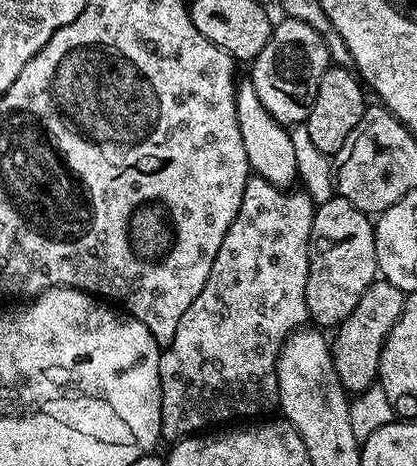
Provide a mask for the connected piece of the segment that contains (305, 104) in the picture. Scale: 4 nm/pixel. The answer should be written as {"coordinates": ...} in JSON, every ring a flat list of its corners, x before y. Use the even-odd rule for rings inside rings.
{"coordinates":[[282,18,270,29,268,46,260,50,260,54,252,61,248,79,256,86,256,95,264,102,264,110,276,118,283,126,290,124,305,125,308,114,312,110,312,102,316,98,316,86,320,86,320,78,324,70,331,67,330,51,326,42,304,22]]}

